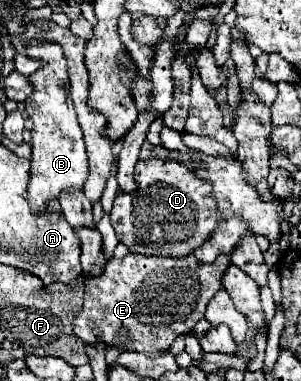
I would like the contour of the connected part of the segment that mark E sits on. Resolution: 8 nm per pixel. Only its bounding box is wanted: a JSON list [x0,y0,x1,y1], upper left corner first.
[74,254,230,354]

